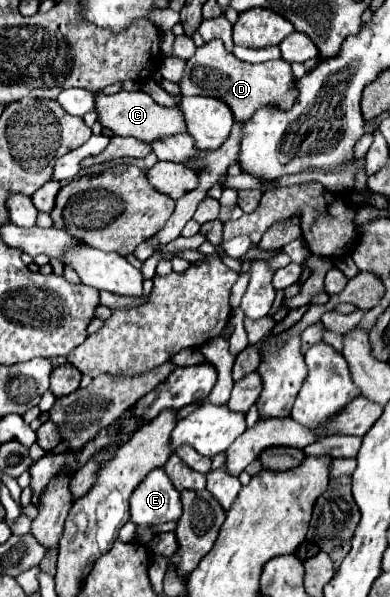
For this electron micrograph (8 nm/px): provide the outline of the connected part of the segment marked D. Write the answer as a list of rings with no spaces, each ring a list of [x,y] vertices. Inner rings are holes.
[[[218,40],[198,48],[196,54],[186,62],[180,90],[184,96],[210,96],[222,100],[232,110],[234,122],[246,122],[260,106],[290,110],[298,98],[298,90],[294,88],[294,74],[288,62],[270,60],[262,64],[248,64],[226,52]]]

